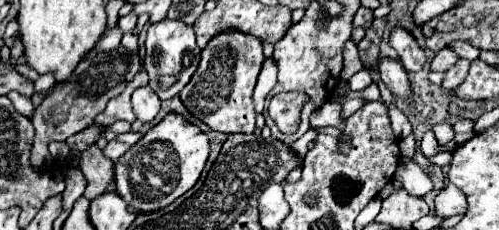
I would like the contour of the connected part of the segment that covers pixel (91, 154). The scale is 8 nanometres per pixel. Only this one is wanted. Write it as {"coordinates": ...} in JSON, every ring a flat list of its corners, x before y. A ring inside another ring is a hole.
{"coordinates":[[97,144,89,146,81,158,79,158,79,168,83,176,87,178,87,190,85,196,89,200,101,196,109,182,113,180,113,162,103,156,103,152,97,148]]}

